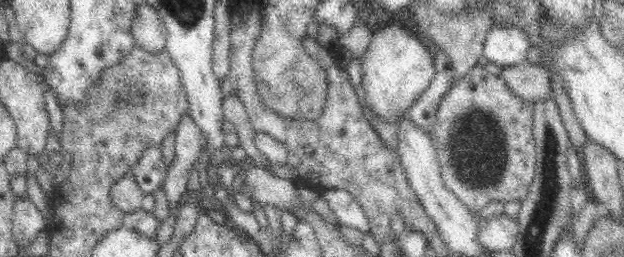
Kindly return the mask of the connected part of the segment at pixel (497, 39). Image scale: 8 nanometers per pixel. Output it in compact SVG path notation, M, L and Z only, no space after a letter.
M492 26L483 43L483 57L492 65L508 68L525 61L527 37L515 27Z

